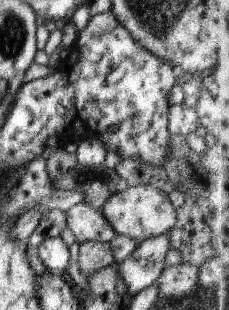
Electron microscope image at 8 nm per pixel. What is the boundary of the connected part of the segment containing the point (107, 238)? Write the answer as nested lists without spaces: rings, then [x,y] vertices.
[[[79,203],[66,212],[67,226],[76,240],[82,245],[86,242],[109,243],[116,234],[109,222],[105,222],[102,209]]]

